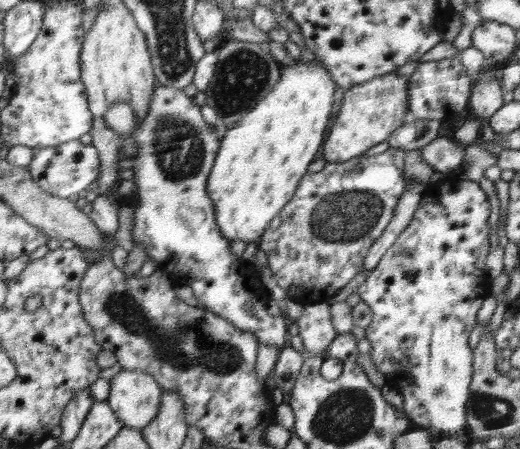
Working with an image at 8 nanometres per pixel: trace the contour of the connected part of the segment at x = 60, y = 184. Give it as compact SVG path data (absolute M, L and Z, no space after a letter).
M79 139L69 140L57 146L46 146L35 151L34 157L27 166L32 179L49 194L59 198L69 198L85 190L99 178L98 147L86 145Z

